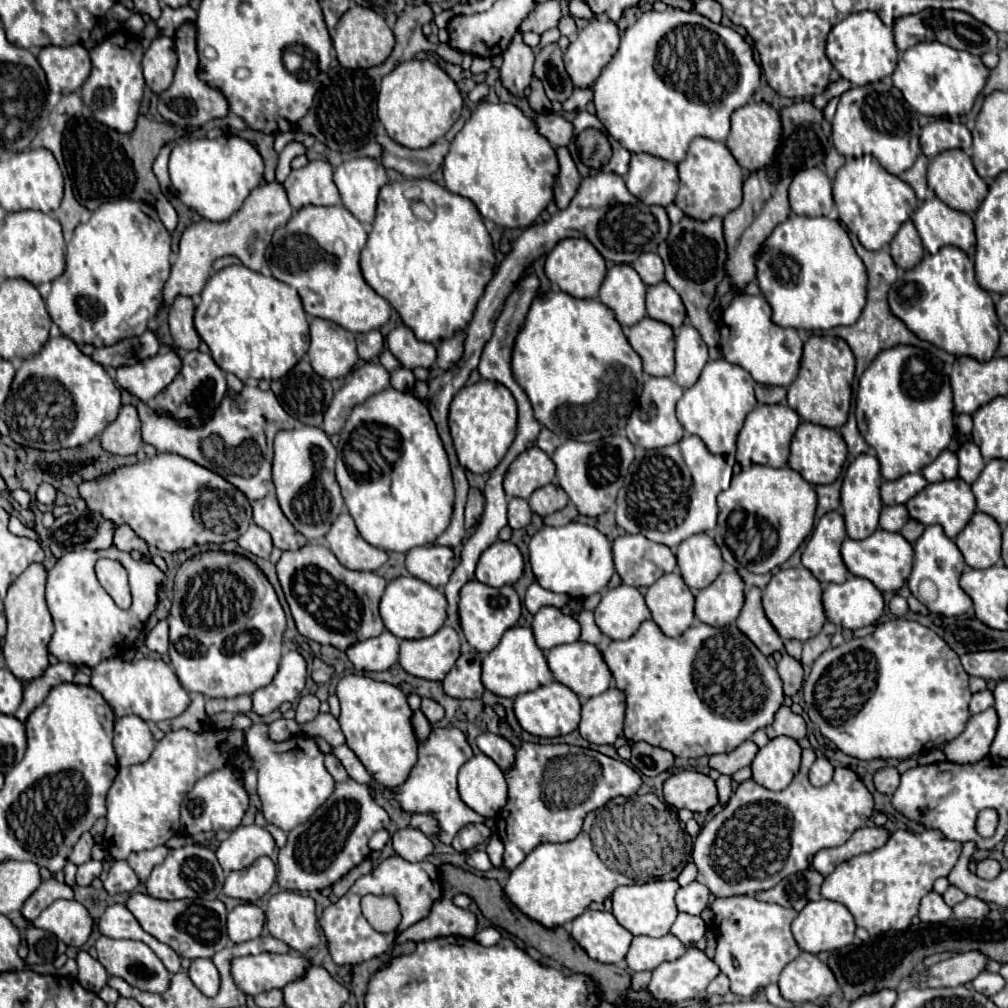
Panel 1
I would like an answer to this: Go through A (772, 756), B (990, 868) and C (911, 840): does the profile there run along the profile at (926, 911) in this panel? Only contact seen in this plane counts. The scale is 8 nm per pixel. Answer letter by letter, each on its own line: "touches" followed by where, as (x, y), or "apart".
A: apart
B: apart
C: touches (920, 900)

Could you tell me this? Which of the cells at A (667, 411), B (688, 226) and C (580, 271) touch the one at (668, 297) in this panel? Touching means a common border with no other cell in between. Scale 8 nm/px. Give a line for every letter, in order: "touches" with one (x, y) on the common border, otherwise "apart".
A: apart
B: touches (678, 296)
C: apart

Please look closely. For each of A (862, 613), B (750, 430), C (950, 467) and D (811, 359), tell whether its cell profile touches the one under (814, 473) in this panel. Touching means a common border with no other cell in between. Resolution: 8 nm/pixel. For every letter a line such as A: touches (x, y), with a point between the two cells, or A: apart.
A: apart
B: touches (790, 442)
C: apart
D: touches (820, 424)

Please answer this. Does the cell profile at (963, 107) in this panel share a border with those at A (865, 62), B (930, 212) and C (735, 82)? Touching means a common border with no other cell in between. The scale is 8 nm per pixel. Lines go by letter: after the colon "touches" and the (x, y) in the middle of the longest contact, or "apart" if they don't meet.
A: touches (896, 64)
B: apart
C: apart

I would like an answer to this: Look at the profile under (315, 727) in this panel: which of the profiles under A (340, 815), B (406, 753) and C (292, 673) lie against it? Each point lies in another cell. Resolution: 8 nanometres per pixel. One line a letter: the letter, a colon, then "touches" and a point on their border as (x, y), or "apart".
A: apart
B: touches (342, 730)
C: apart

